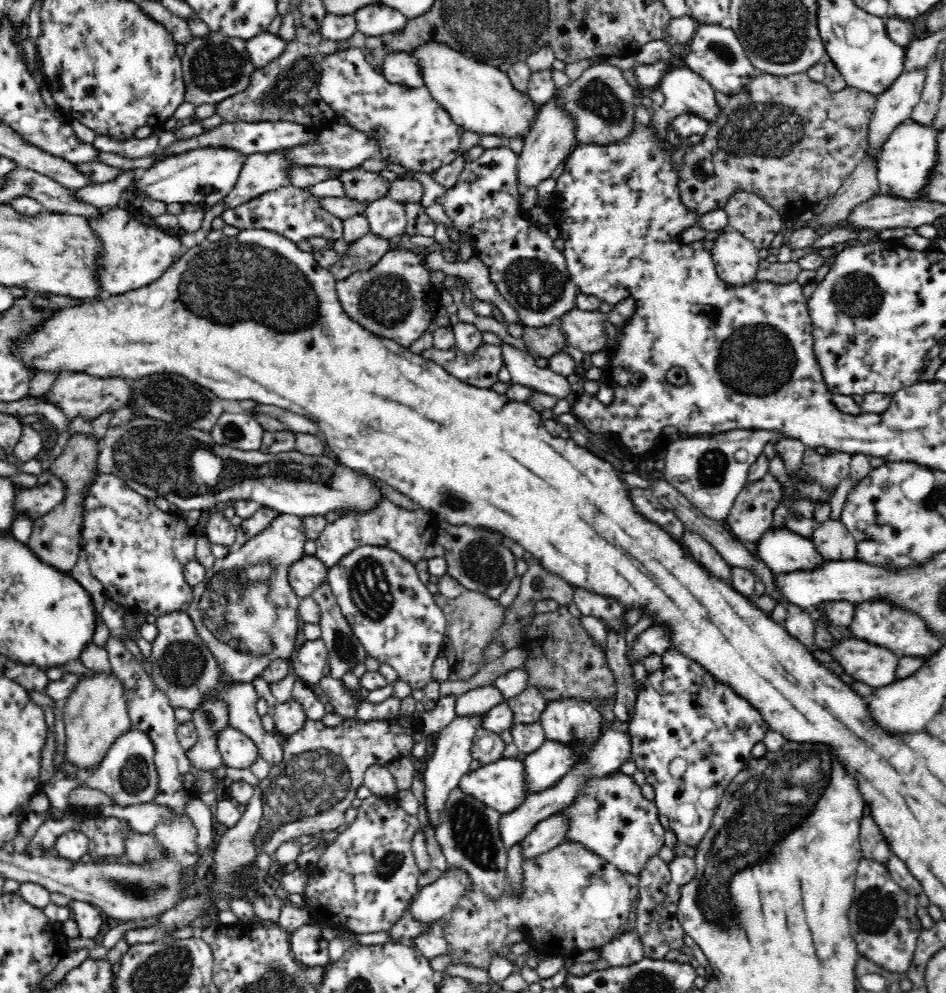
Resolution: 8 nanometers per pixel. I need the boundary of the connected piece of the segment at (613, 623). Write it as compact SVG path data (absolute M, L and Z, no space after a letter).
M574 589L572 602L583 616L600 619L607 629L621 631L625 627L620 622L620 617L625 611L614 599L608 599L584 589Z

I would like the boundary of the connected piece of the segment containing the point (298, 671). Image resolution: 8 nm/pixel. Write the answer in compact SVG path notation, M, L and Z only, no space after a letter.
M303 639L301 647L290 656L291 673L315 686L324 676L328 649L322 639Z

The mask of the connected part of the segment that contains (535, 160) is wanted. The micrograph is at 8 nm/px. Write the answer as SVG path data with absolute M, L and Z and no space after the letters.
M557 92L554 98L546 105L538 107L536 119L530 125L528 132L523 138L523 147L517 154L517 165L515 170L516 184L519 186L519 192L522 194L530 188L538 186L542 180L550 178L553 170L564 161L568 153L576 146L575 132L573 124L568 119L568 115L554 105Z

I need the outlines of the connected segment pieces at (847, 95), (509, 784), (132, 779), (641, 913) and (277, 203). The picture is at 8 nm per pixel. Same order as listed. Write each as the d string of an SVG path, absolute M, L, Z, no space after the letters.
M806 72L792 74L792 76L772 76L760 73L740 94L730 96L724 108L718 112L718 118L710 123L710 128L703 134L704 137L697 144L689 144L685 150L682 165L679 167L680 199L686 207L703 215L709 210L724 208L728 199L736 192L749 192L764 199L768 205L780 210L784 216L794 219L796 214L808 207L814 207L816 202L825 196L834 196L836 190L841 187L842 181L850 176L851 172L862 162L867 154L867 126L872 112L876 108L876 97L870 92L854 87L844 87L840 92L830 92L823 83L815 83Z
M502 757L492 764L480 766L471 773L466 773L460 780L460 787L464 791L472 794L476 799L482 800L489 807L496 808L503 815L520 808L524 804L524 800L531 793L528 791L528 783L526 783L526 765L523 758Z
M130 728L116 737L101 760L98 770L84 780L86 787L98 789L118 802L118 806L130 806L152 802L158 794L158 769L154 764L154 743L146 732Z
M658 853L653 854L637 874L639 901L636 912L636 928L639 933L644 957L650 959L670 958L671 953L683 944L686 935L676 918L677 904L680 898L680 886L671 880L667 862Z
M290 184L259 194L238 208L224 209L219 217L228 226L240 230L256 229L277 232L294 244L305 240L308 236L323 236L329 241L343 236L343 219L332 216L322 207L320 199L309 190L296 188Z

